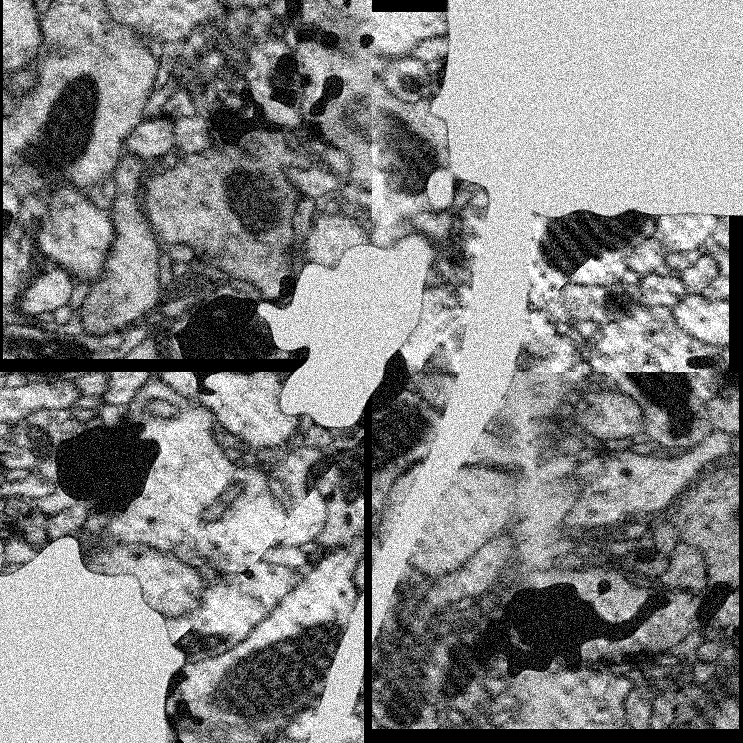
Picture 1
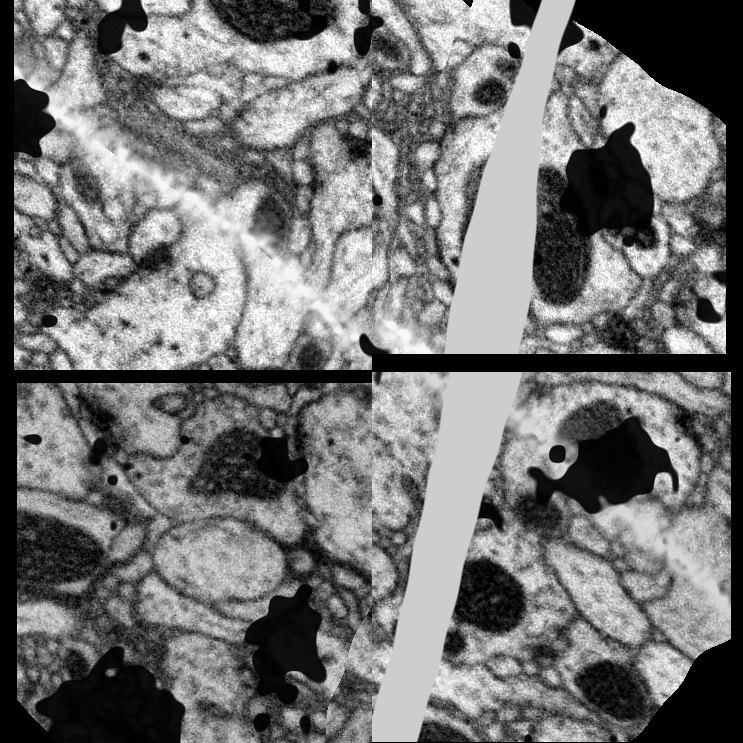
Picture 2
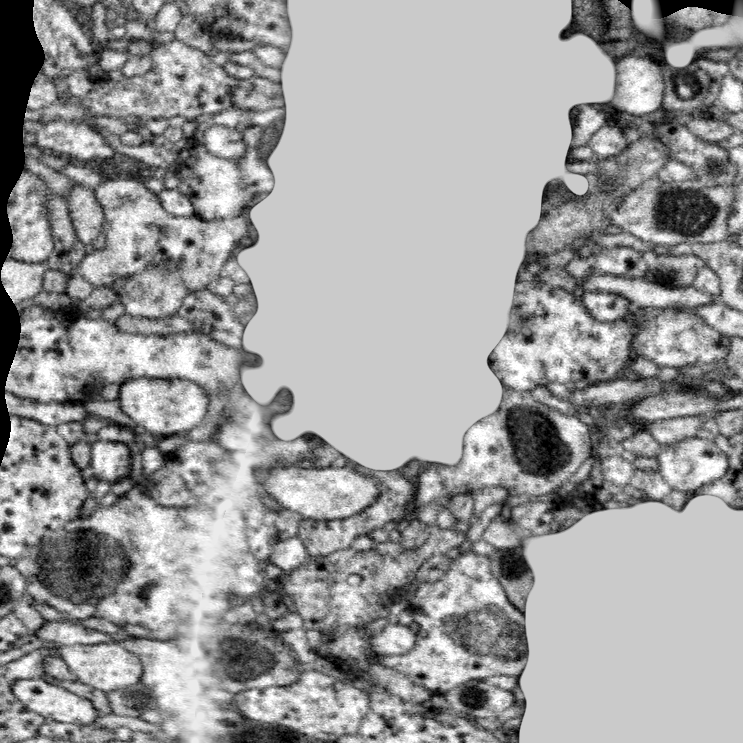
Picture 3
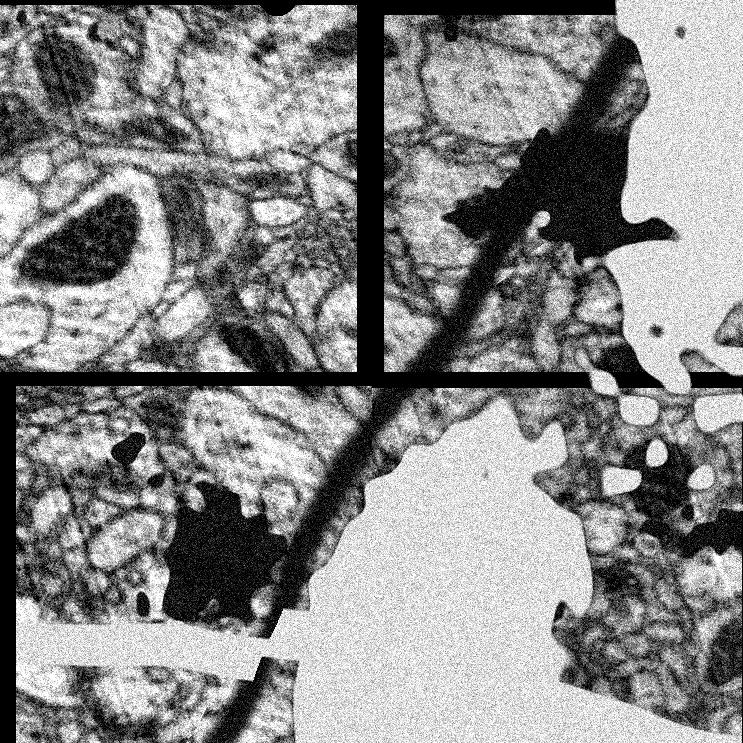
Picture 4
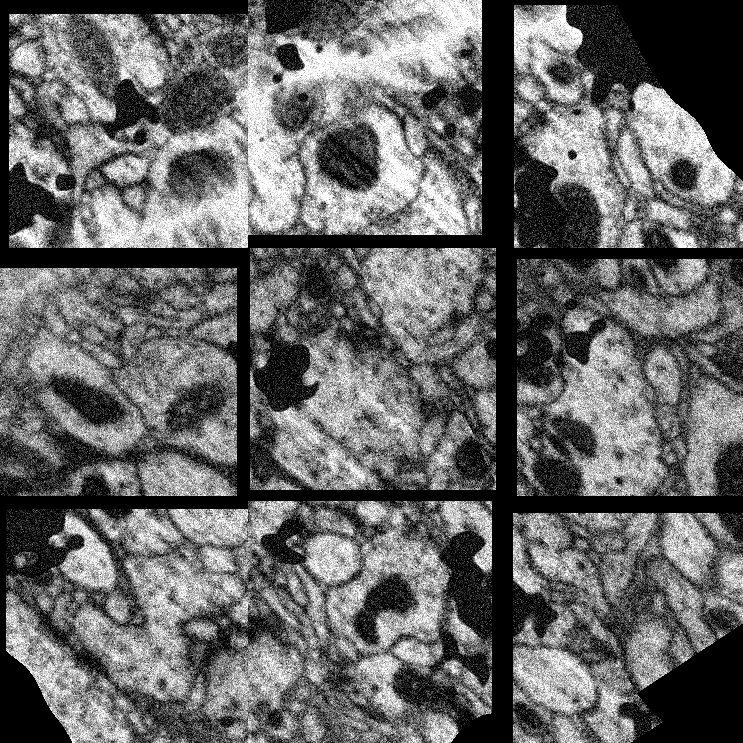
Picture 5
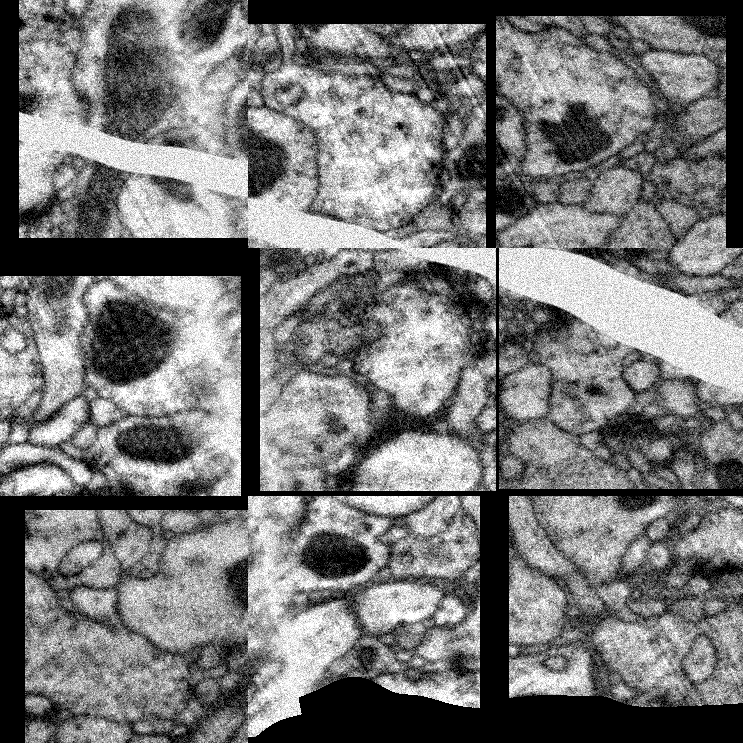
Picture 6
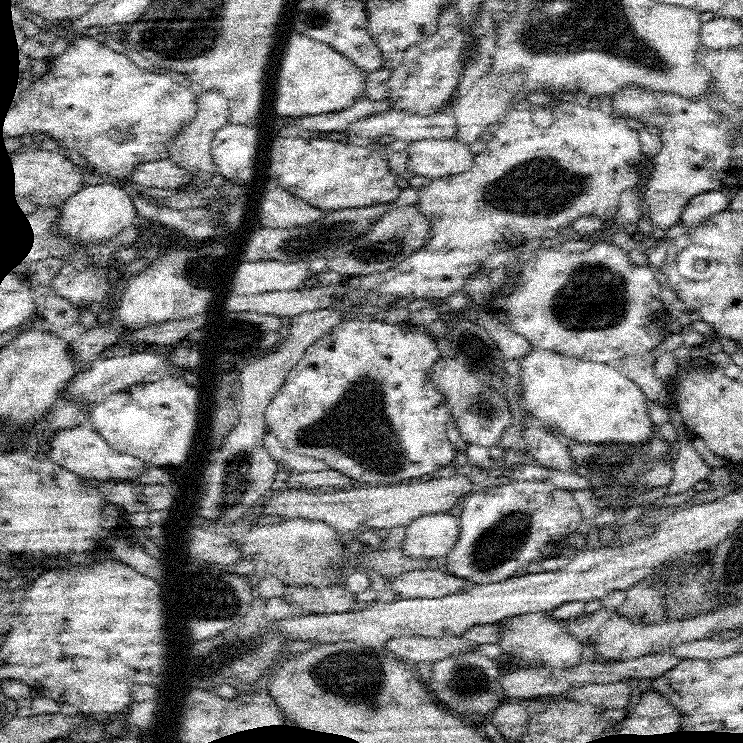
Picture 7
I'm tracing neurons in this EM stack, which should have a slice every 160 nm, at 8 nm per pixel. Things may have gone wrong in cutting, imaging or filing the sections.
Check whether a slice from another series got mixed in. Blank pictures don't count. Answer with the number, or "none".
3

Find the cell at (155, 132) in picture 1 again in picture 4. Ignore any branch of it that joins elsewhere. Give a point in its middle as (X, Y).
(278, 212)

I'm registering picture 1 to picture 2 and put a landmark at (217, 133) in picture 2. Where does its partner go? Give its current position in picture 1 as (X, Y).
(109, 276)

